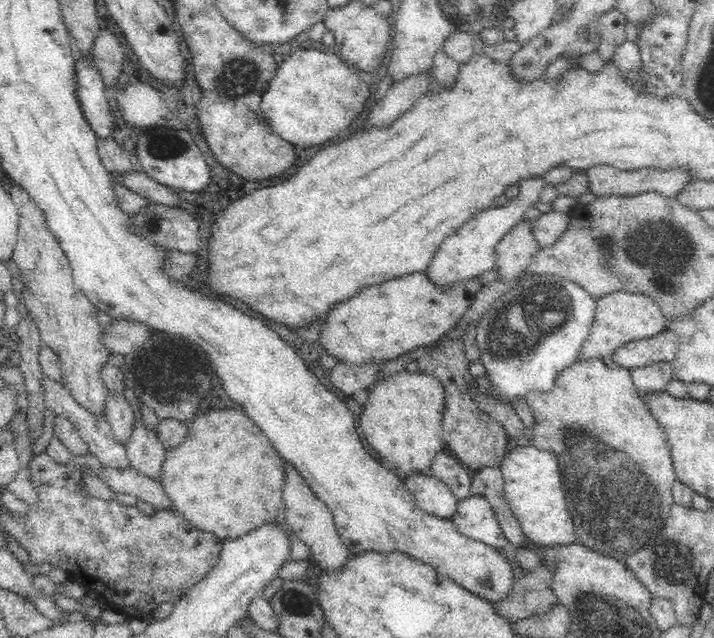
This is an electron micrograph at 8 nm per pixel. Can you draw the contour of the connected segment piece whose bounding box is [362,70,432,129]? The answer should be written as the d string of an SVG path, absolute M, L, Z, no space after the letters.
M428 70L426 73L410 74L394 82L382 98L373 102L370 107L371 113L362 129L369 128L372 124L394 120L396 116L410 108L426 90L430 89L430 74L432 75L432 72Z

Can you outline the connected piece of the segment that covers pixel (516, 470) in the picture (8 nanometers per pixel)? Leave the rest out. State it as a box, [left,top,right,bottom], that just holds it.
[499,445,579,547]

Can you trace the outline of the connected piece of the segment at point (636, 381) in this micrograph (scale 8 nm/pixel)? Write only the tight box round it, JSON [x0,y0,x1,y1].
[632,362,675,394]

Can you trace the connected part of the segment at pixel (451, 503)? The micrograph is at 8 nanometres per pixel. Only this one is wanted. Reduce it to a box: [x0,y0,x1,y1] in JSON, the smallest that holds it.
[404,471,459,519]

